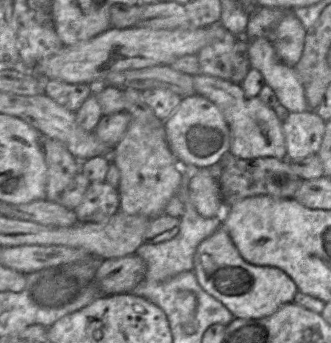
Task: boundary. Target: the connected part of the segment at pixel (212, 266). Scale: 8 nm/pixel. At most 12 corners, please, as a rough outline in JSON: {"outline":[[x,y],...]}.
{"outline":[[223,227],[197,247],[203,290],[239,319],[294,302],[279,268],[244,260]]}

